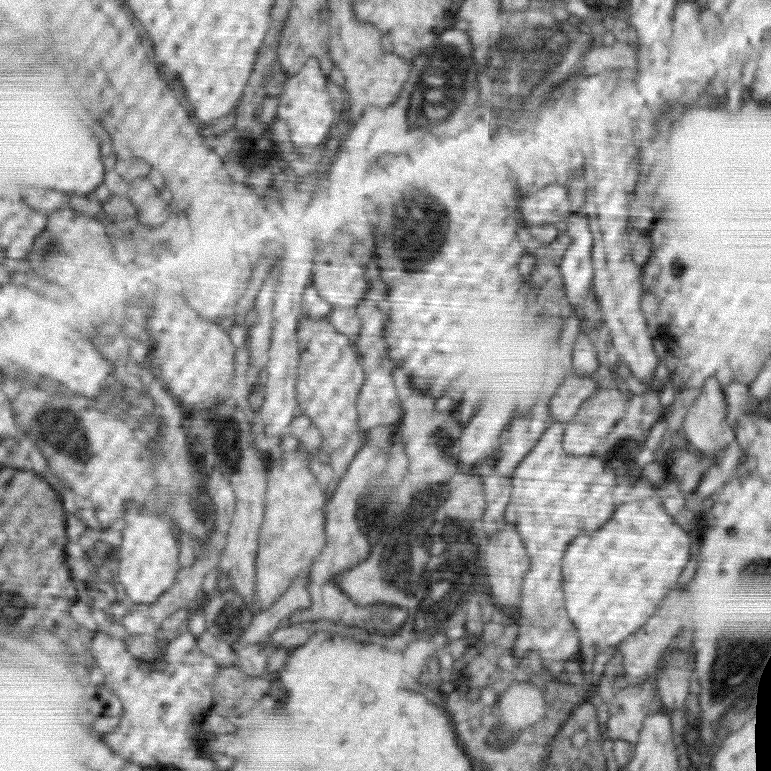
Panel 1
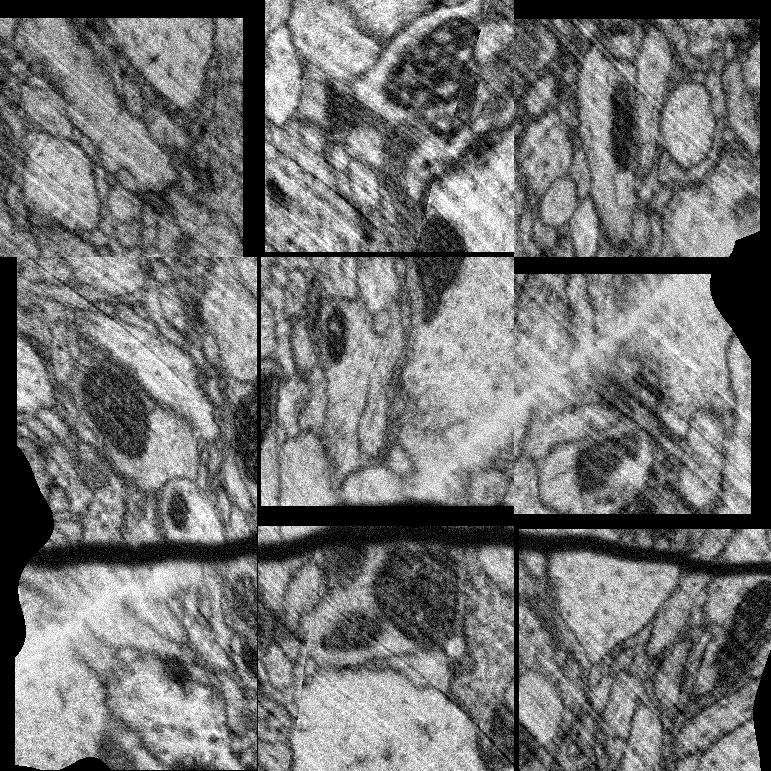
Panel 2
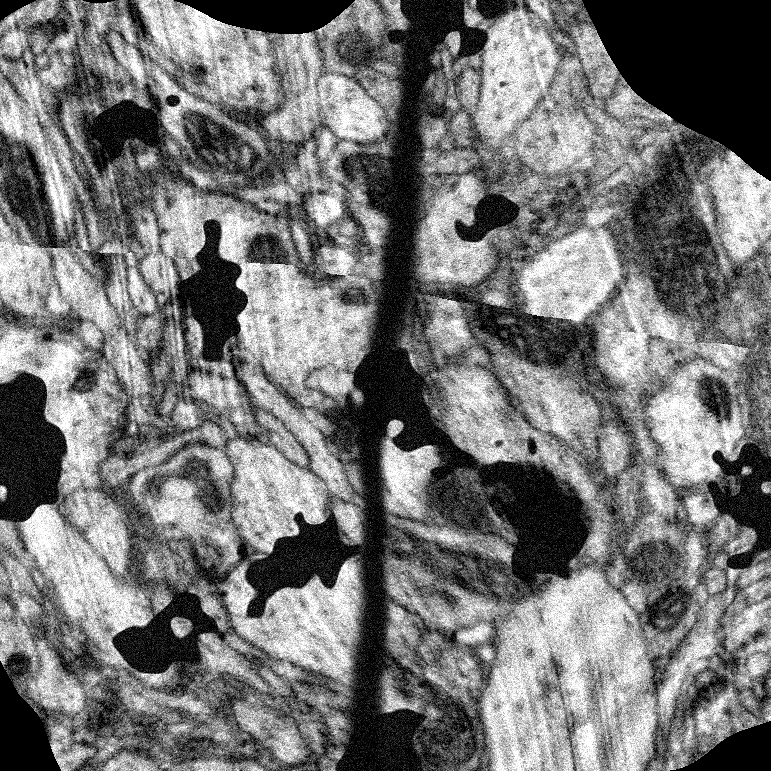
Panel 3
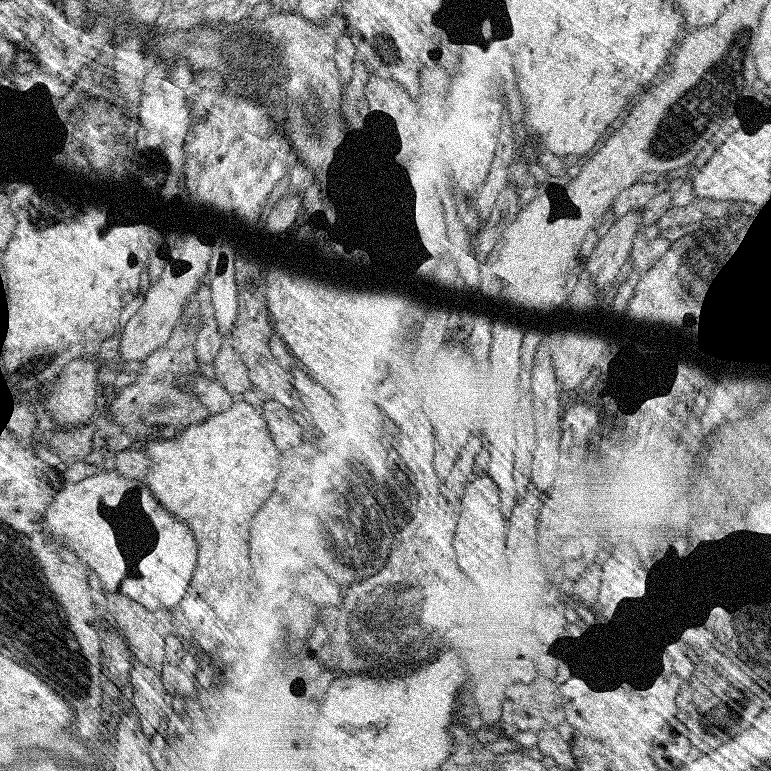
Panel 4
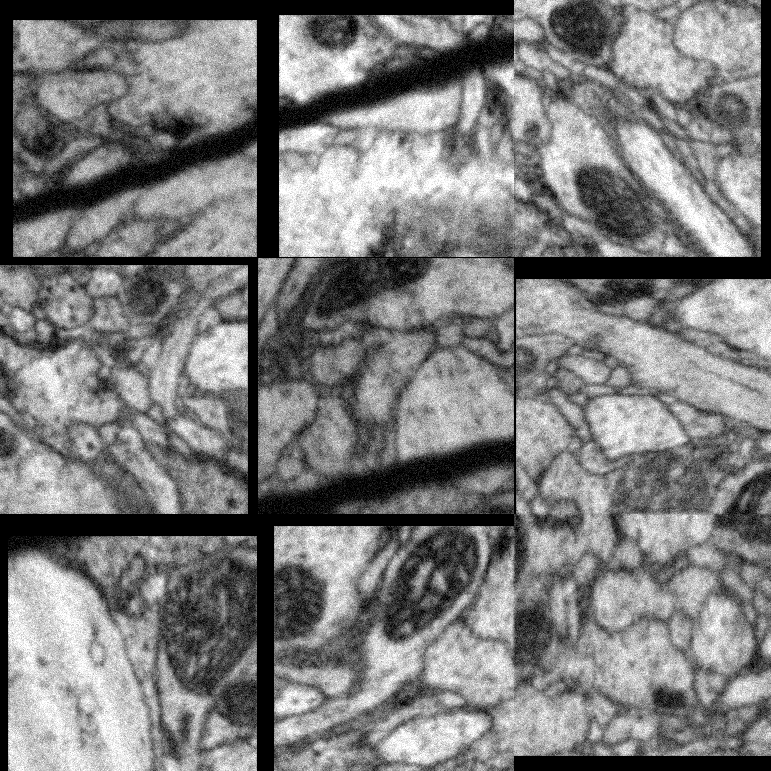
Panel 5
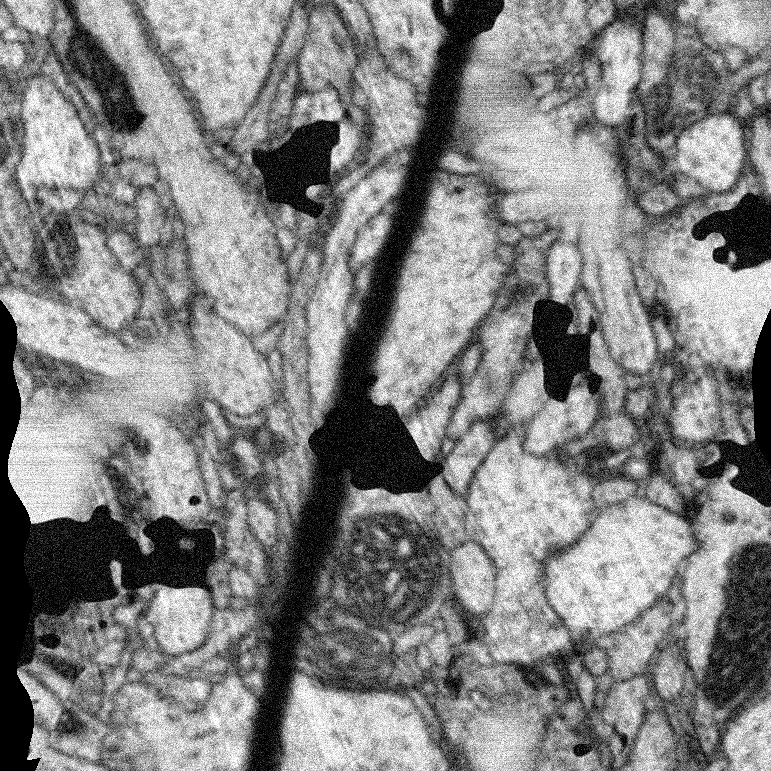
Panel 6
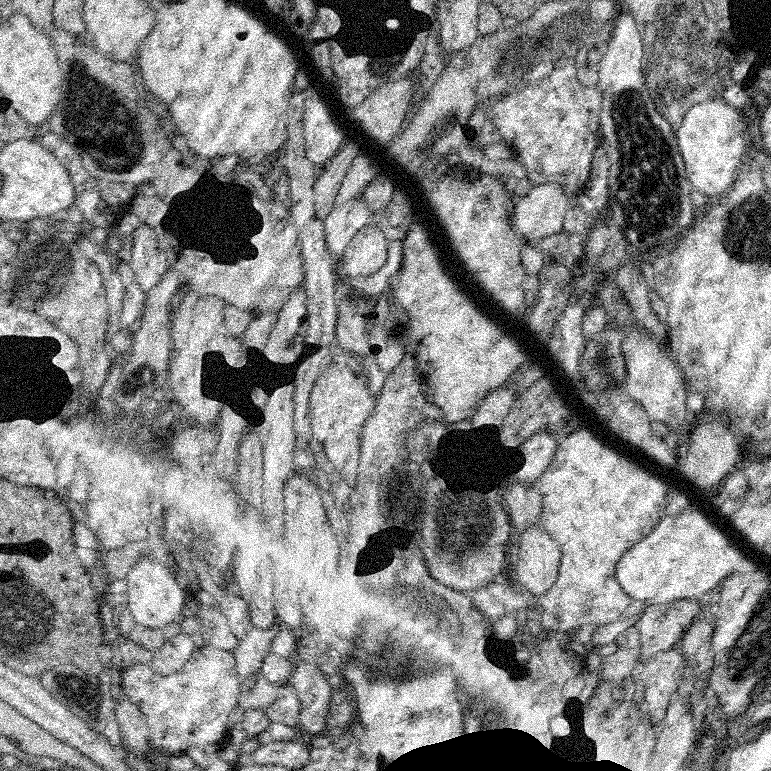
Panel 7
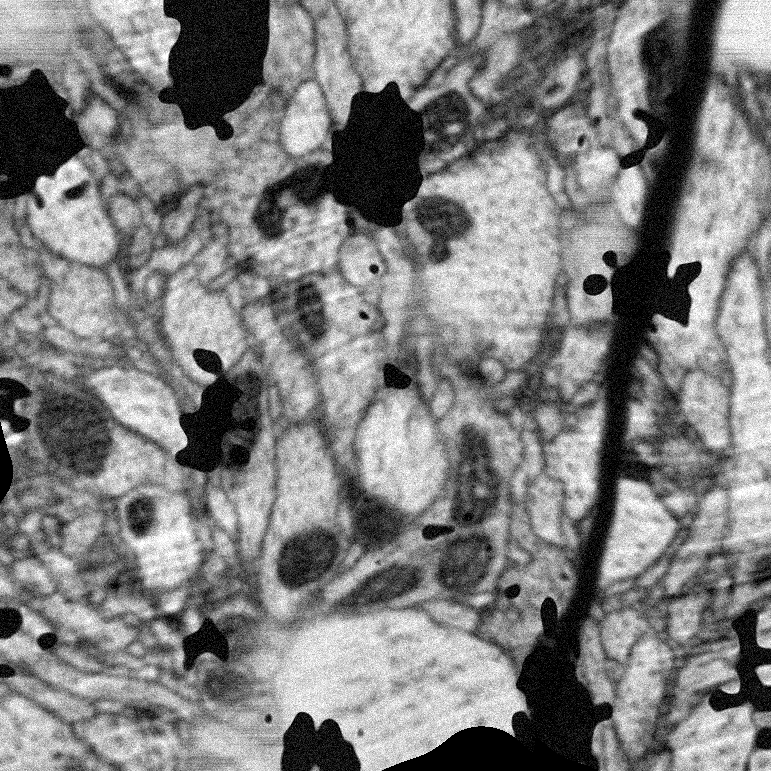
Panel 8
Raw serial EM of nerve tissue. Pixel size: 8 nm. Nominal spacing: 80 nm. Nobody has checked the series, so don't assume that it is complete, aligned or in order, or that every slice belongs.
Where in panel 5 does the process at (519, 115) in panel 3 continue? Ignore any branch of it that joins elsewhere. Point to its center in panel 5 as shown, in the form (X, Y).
(633, 424)

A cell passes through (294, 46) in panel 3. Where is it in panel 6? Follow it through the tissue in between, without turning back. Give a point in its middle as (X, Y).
(403, 124)

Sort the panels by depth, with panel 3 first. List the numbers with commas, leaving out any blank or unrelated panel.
3, 8, 2, 5, 1, 6, 4, 7

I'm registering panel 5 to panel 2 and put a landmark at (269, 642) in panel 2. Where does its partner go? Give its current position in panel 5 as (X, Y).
(128, 278)

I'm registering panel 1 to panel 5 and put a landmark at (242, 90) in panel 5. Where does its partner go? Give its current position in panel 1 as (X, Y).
(696, 288)

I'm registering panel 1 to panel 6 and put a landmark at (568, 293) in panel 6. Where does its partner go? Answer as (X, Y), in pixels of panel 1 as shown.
(581, 316)

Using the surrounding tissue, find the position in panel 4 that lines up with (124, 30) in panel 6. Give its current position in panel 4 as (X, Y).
(685, 62)

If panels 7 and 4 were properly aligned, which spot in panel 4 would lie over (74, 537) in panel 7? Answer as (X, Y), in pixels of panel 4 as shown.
(688, 514)

